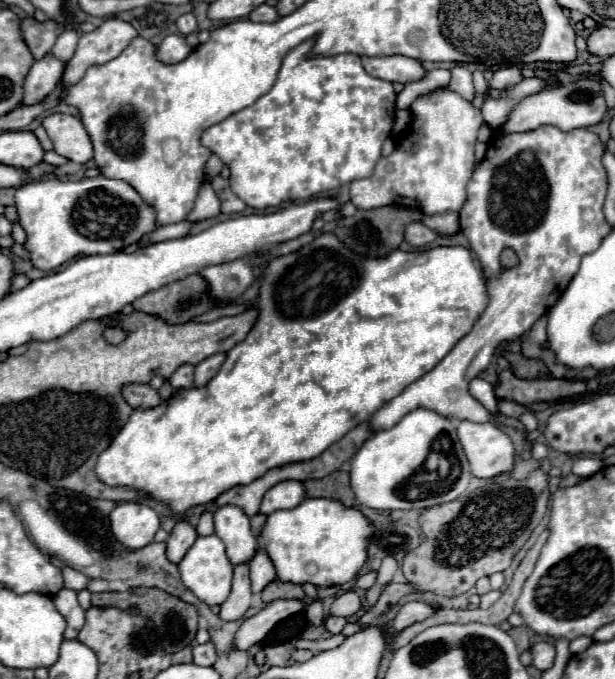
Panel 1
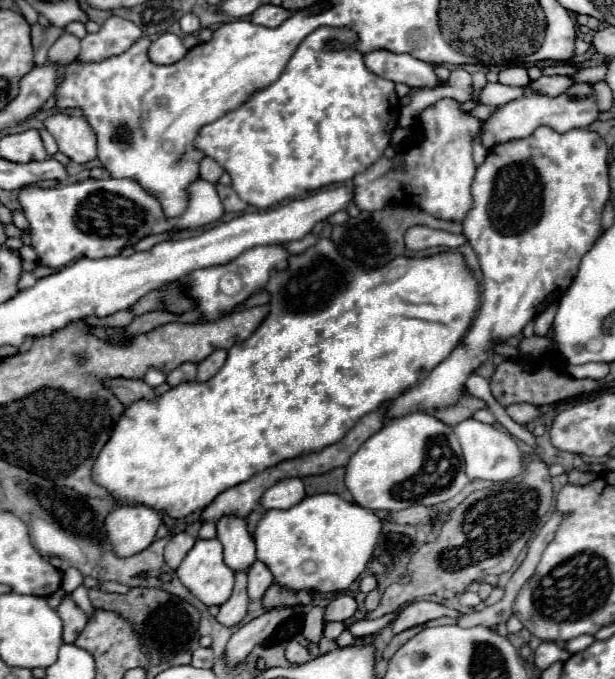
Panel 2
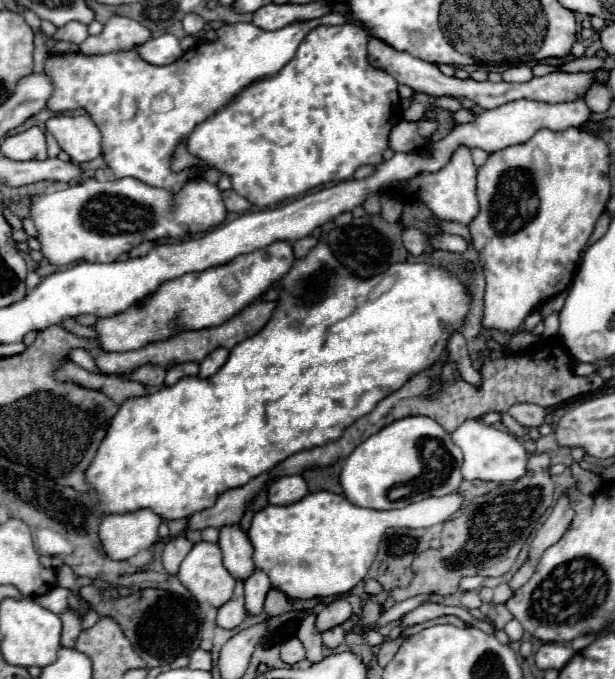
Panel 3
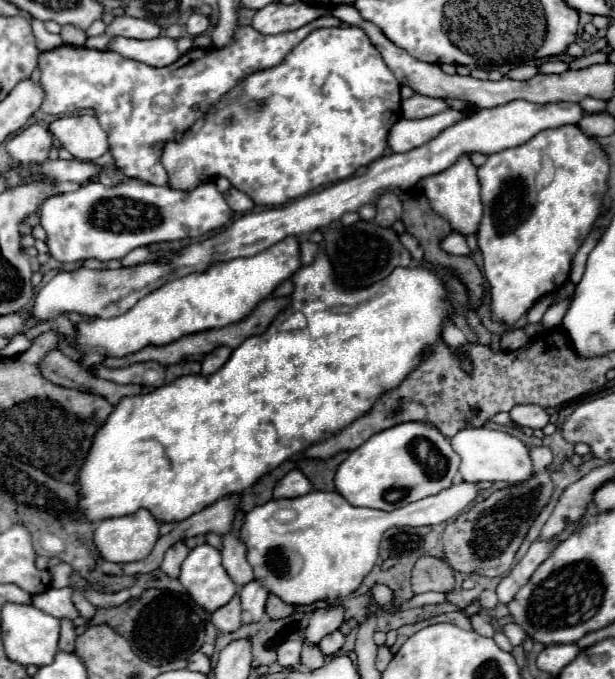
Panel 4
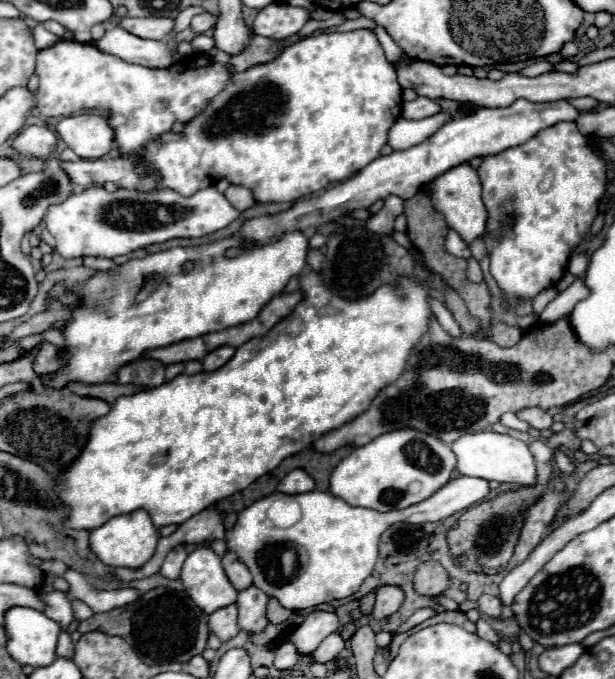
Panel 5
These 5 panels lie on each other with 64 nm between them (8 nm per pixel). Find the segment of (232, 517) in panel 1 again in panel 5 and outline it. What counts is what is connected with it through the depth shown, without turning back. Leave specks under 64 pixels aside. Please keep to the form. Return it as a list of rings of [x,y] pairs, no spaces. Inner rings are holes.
[[[226,550],[226,554],[222,556],[222,566],[224,566],[228,580],[232,582],[232,586],[236,590],[244,590],[252,584],[252,574],[250,574],[248,566],[244,562],[240,562],[232,550]]]

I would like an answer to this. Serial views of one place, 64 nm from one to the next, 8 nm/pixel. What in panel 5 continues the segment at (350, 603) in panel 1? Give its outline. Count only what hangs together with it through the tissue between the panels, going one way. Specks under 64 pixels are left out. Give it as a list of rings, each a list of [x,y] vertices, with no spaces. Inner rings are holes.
[[[316,610],[308,614],[308,618],[298,626],[292,634],[292,642],[296,644],[300,654],[312,654],[318,644],[332,632],[338,630],[338,616],[334,612]]]

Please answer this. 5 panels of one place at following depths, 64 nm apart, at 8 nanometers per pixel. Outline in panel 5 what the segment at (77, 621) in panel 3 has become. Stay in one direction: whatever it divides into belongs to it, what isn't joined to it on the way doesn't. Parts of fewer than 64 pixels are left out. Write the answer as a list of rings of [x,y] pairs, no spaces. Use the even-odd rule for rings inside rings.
[[[66,630],[60,632],[56,654],[58,654],[58,656],[64,656],[64,658],[72,658],[72,654],[74,654],[74,642],[72,642],[72,638],[70,638],[70,632],[66,632]]]

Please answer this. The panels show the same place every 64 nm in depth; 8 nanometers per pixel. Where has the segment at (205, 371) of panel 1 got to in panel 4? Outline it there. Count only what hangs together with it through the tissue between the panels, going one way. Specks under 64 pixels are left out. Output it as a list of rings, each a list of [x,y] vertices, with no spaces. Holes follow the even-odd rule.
[[[224,346],[216,348],[214,352],[210,352],[210,354],[202,360],[202,374],[204,374],[204,376],[214,374],[214,372],[228,360],[230,354],[232,354],[232,350],[230,350],[230,348],[224,348]]]

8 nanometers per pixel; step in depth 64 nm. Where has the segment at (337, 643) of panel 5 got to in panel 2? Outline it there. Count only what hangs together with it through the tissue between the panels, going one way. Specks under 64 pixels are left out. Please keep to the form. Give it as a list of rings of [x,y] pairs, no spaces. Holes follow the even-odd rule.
[[[326,622],[326,626],[324,626],[324,636],[326,636],[328,640],[336,640],[344,630],[346,630],[344,622]]]

